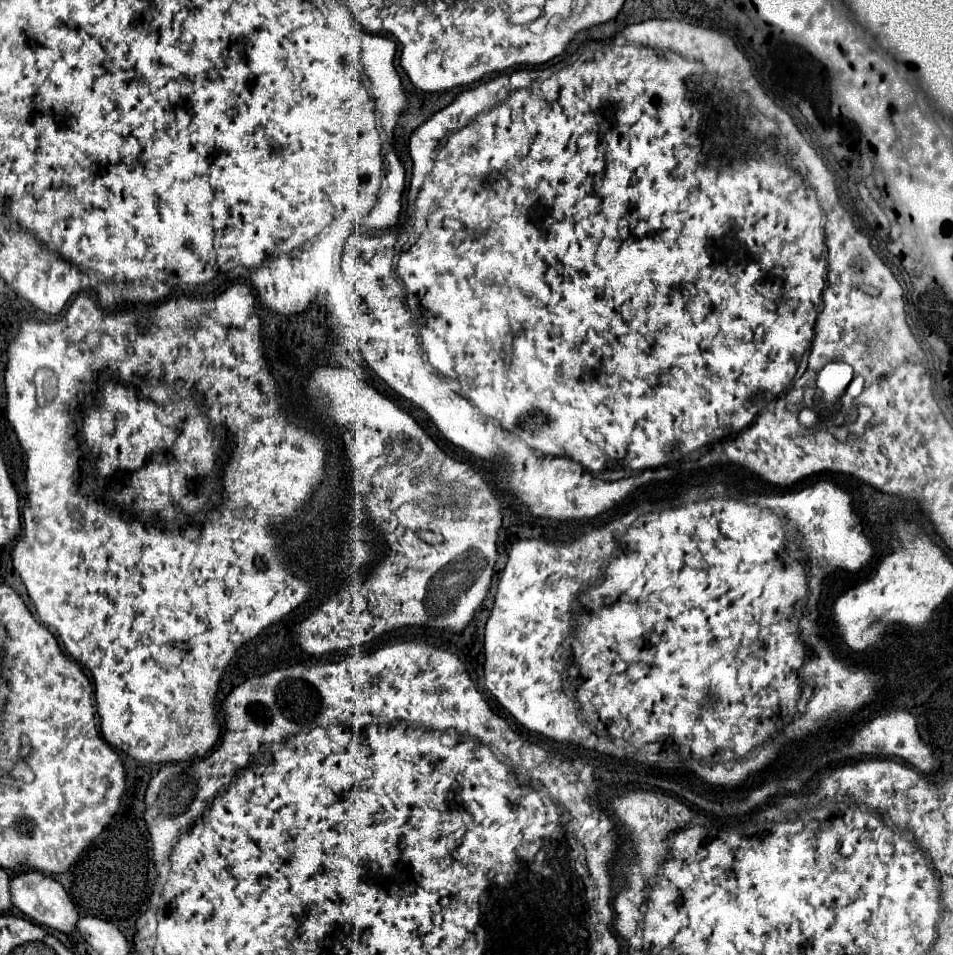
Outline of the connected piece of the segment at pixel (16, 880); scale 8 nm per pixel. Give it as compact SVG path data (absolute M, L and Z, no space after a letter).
M38 870L20 872L20 874L12 876L10 878L10 898L12 898L12 904L22 914L26 914L30 920L34 920L36 924L60 930L60 932L74 932L74 924L80 918L70 896L62 888L62 884L58 884L54 878L50 878Z

